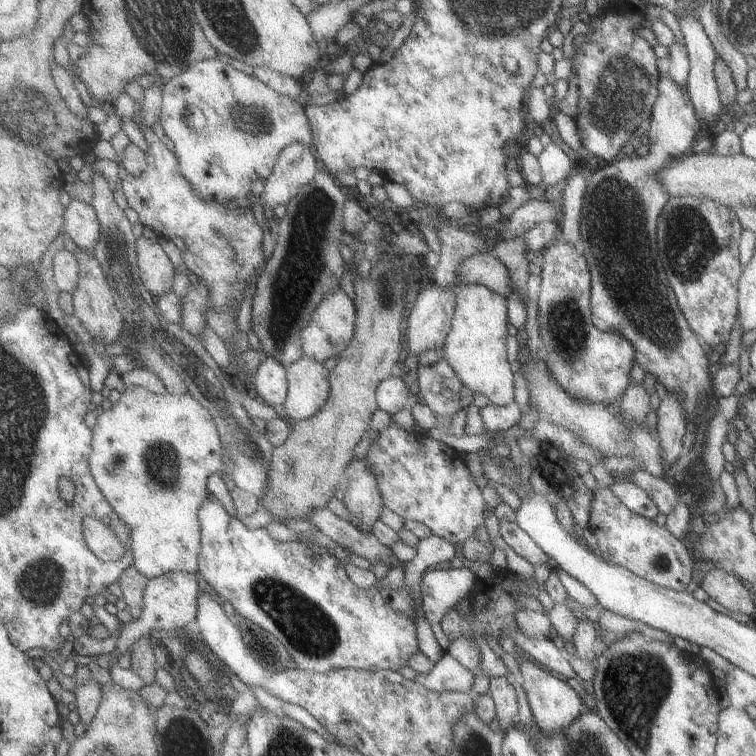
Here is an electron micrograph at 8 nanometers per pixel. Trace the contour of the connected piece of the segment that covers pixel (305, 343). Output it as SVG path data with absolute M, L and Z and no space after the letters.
M342 286L324 294L322 302L312 310L308 322L300 330L302 357L324 363L328 358L337 358L350 344L355 329L355 304L346 295Z

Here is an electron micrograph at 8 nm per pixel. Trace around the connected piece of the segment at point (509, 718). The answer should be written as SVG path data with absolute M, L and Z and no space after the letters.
M496 677L489 680L488 695L494 701L500 730L506 731L514 726L518 719L518 697L516 690L506 677Z

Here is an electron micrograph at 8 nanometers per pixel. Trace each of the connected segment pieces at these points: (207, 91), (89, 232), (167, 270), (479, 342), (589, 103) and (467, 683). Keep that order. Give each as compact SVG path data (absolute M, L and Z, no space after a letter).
M220 58L202 60L202 62L194 62L186 70L183 70L176 78L166 82L163 98L163 113L161 114L161 123L164 126L170 142L174 144L175 154L180 160L182 174L190 180L190 184L194 186L194 190L208 202L231 202L238 198L248 197L250 195L250 184L254 180L260 178L267 179L273 169L276 168L277 159L285 148L288 148L293 142L304 142L308 146L313 146L313 136L311 128L306 118L306 113L302 104L297 100L292 100L288 96L282 96L275 91L273 87L266 86L261 79L257 79L254 75L246 74L243 71L238 71L232 64L222 62Z
M71 199L65 208L65 231L80 249L95 250L102 238L102 224L95 205Z
M141 237L137 240L140 274L148 290L156 296L174 292L174 278L178 274L172 258L159 239Z
M459 283L454 290L456 306L450 330L443 344L443 356L454 369L460 382L474 394L486 396L498 406L514 401L514 371L506 357L508 336L507 299L484 285Z
M610 4L604 12L602 12L601 16L590 17L590 23L593 22L596 24L596 28L592 30L590 33L577 37L572 40L574 42L574 51L571 54L572 57L572 66L576 67L576 73L578 74L578 90L580 90L579 96L579 104L576 104L577 112L575 116L576 120L576 130L578 130L578 134L580 136L580 140L584 145L584 148L594 154L594 156L598 156L608 162L614 160L615 158L619 158L622 156L622 147L626 142L632 140L632 133L644 122L644 120L648 120L651 117L651 112L658 98L658 79L660 78L660 72L658 72L658 67L656 66L657 56L654 52L653 46L646 41L646 39L642 38L639 34L640 28L647 25L647 21L645 19L644 13L619 13L616 9L614 9L614 5Z
M446 652L430 672L417 673L413 680L428 690L434 690L434 692L444 692L444 690L470 692L472 682L474 682L474 672L466 670Z

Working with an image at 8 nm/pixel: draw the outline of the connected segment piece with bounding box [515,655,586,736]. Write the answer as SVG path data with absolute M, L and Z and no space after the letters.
M517 655L515 659L522 674L522 680L524 680L523 687L526 691L527 702L537 728L542 730L544 736L552 736L556 730L567 730L568 726L586 709L580 695L563 678L556 677L554 673L548 672L548 669L540 668L537 662L521 655Z

